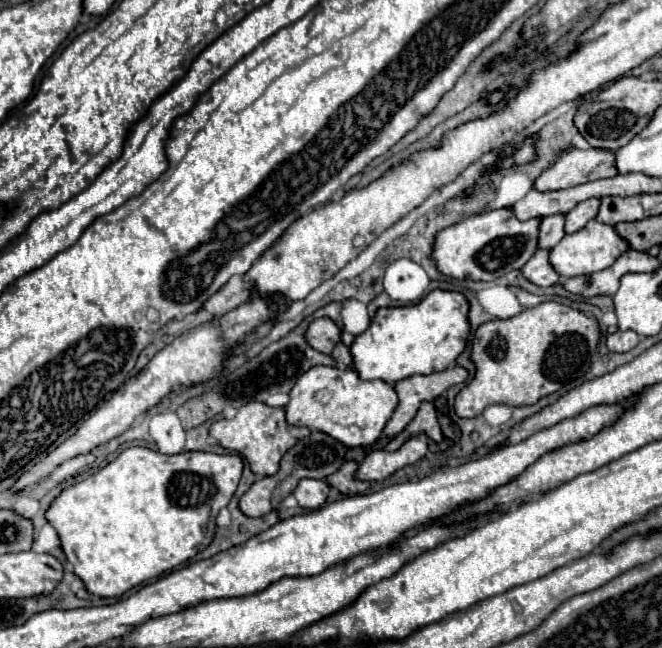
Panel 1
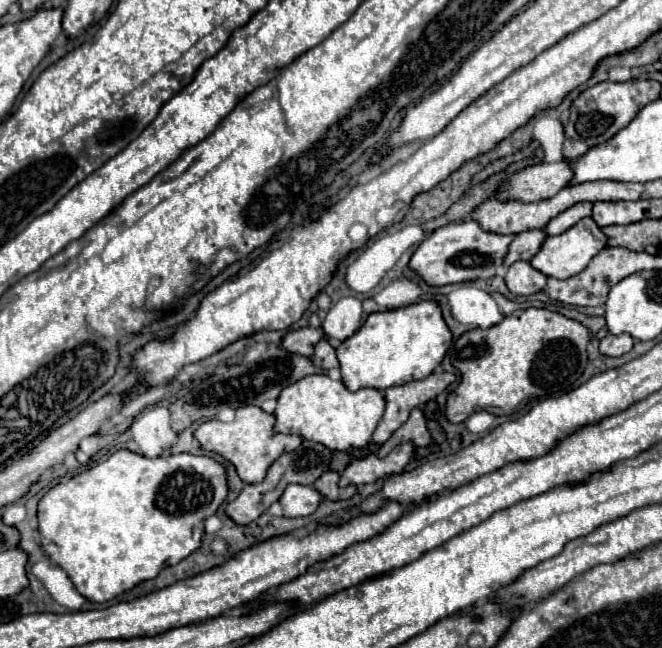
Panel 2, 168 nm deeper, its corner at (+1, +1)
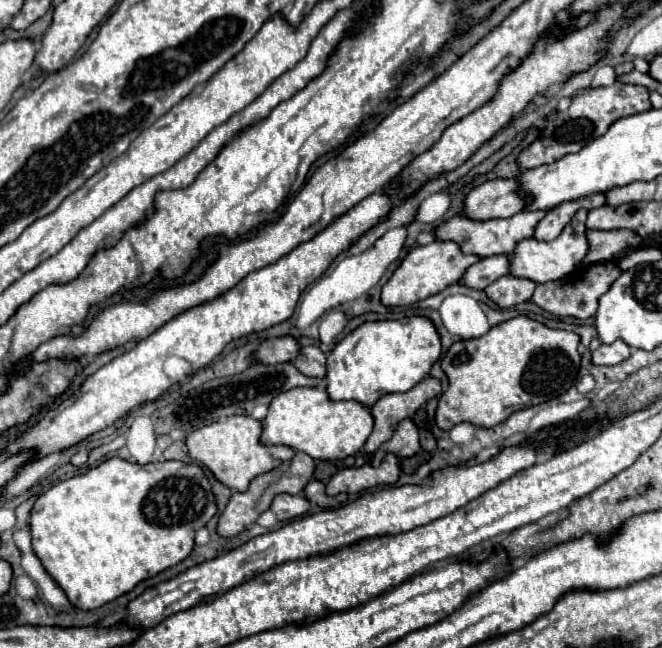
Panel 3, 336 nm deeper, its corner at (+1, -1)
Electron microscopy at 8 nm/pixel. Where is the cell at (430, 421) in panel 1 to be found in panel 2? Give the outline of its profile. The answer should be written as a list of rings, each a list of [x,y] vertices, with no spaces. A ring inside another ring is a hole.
[[[415,408],[415,410],[411,412],[409,420],[407,420],[397,432],[393,432],[393,436],[379,448],[377,454],[383,458],[383,456],[387,456],[397,444],[407,442],[407,440],[415,442],[415,446],[429,446],[429,444],[431,444],[431,434],[429,434],[429,430],[427,430],[425,416],[423,416],[423,412],[421,412],[419,408]]]

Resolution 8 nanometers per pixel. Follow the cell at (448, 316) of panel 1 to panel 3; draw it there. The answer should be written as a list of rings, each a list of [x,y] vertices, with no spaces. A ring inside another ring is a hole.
[[[423,316],[365,322],[343,340],[327,356],[327,394],[333,402],[355,400],[363,406],[373,406],[381,396],[393,392],[407,392],[419,384],[431,370],[433,362],[441,354],[441,340],[431,324]]]

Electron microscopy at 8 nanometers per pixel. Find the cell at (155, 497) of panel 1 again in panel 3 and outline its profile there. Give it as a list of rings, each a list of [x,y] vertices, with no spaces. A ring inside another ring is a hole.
[[[109,458],[87,474],[73,476],[43,492],[31,510],[33,552],[47,574],[63,588],[75,608],[95,610],[133,590],[141,580],[151,578],[181,560],[193,550],[193,536],[217,512],[211,486],[197,464],[177,460],[161,464],[133,464],[123,458]]]

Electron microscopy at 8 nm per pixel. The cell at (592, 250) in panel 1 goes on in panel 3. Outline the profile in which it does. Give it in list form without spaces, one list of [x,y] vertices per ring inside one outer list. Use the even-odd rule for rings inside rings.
[[[587,208],[577,210],[577,214],[573,216],[573,220],[563,228],[563,232],[551,240],[551,242],[539,242],[533,238],[521,240],[515,250],[511,252],[511,262],[509,262],[509,274],[515,278],[527,278],[533,280],[537,284],[543,282],[551,282],[551,280],[561,280],[565,276],[569,276],[583,260],[585,252],[589,250],[589,244],[585,240],[585,220],[587,220]]]

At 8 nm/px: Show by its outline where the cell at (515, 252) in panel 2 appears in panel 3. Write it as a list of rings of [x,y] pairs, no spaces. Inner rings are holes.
[[[509,254],[481,258],[479,262],[471,264],[465,270],[459,284],[467,286],[467,288],[475,288],[475,290],[485,290],[493,280],[505,276],[507,268],[509,268]]]

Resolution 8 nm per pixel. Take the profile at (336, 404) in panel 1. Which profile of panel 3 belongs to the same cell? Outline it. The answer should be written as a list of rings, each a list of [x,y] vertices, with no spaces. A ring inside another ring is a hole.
[[[291,388],[277,394],[263,420],[263,446],[289,446],[295,452],[305,452],[313,460],[343,460],[357,454],[373,430],[373,418],[359,402],[331,402],[325,390]]]

